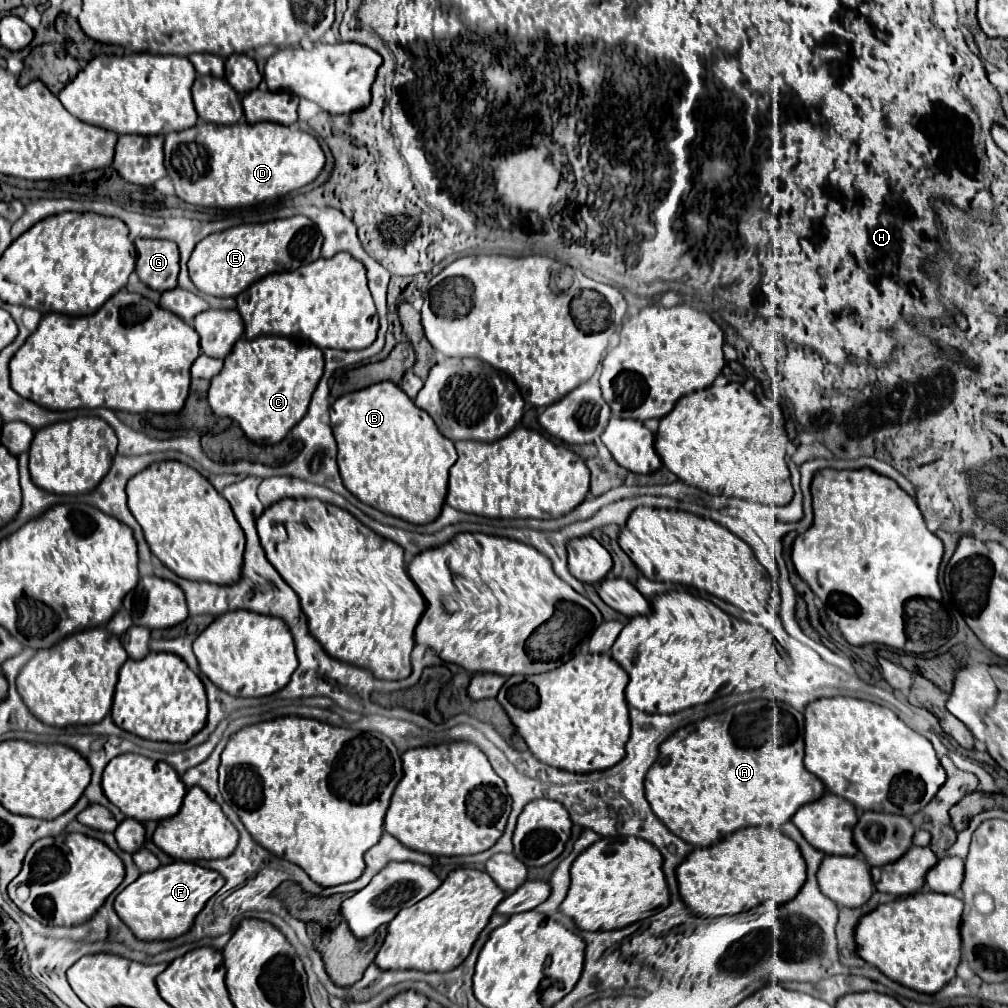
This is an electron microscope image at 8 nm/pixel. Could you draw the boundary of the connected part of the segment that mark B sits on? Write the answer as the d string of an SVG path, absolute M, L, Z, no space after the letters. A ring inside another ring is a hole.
M389 382L373 384L373 388L363 388L361 392L349 392L337 398L331 404L329 412L333 436L339 446L337 462L343 484L349 488L349 492L363 504L369 504L411 524L425 524L435 520L445 504L449 468L455 464L457 452L453 448L453 442L437 430L431 416L425 410L417 408L397 384Z

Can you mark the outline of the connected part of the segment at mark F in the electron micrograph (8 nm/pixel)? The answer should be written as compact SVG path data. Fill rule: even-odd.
M173 862L159 866L153 872L141 874L115 898L117 916L139 940L167 940L185 934L193 918L205 906L205 902L225 884L223 876L215 870L201 868L191 862ZM151 900L151 902L145 902Z

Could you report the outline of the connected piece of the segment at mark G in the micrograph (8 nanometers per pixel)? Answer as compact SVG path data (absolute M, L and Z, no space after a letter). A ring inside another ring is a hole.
M137 238L135 272L153 290L165 292L177 286L179 250L177 244L157 238Z

